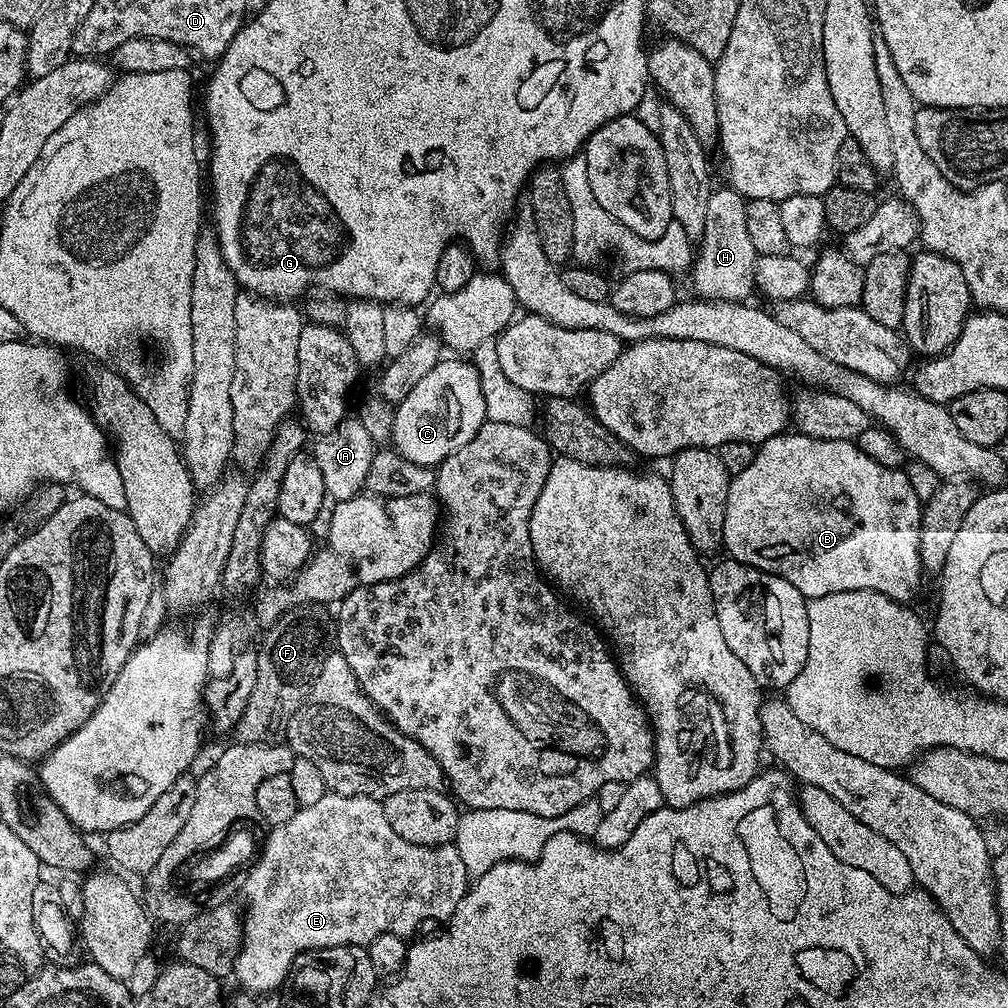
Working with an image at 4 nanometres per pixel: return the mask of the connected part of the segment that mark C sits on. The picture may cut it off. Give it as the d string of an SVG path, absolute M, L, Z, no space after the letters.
M452 358L456 360L441 359L439 364L422 378L406 394L402 403L395 405L392 417L394 418L394 430L392 431L392 444L395 451L401 452L404 457L415 464L427 464L439 466L443 460L454 450L462 450L474 434L486 423L484 412L456 412L456 416L444 416L444 400L456 400L456 384L460 388L480 388L480 371L475 363L464 358Z

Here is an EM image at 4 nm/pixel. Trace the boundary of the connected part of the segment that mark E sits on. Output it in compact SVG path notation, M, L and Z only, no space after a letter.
M328 792L322 798L318 798L314 806L297 807L294 818L290 818L290 822L275 825L269 832L272 833L266 836L254 863L247 869L248 877L245 875L242 880L242 893L244 892L248 909L245 907L242 912L244 938L240 941L240 953L236 956L234 977L236 976L237 982L240 983L239 987L243 991L253 994L267 994L283 989L289 979L292 963L303 952L347 944L367 946L374 942L374 938L378 938L378 934L398 934L408 938L419 924L424 924L427 920L447 921L448 917L454 914L458 902L462 902L462 898L468 893L470 887L466 865L462 863L462 854L458 854L455 843L431 848L418 846L414 842L406 842L406 838L398 838L398 834L394 834L394 826L386 822L383 803L369 796L343 796L337 792Z

